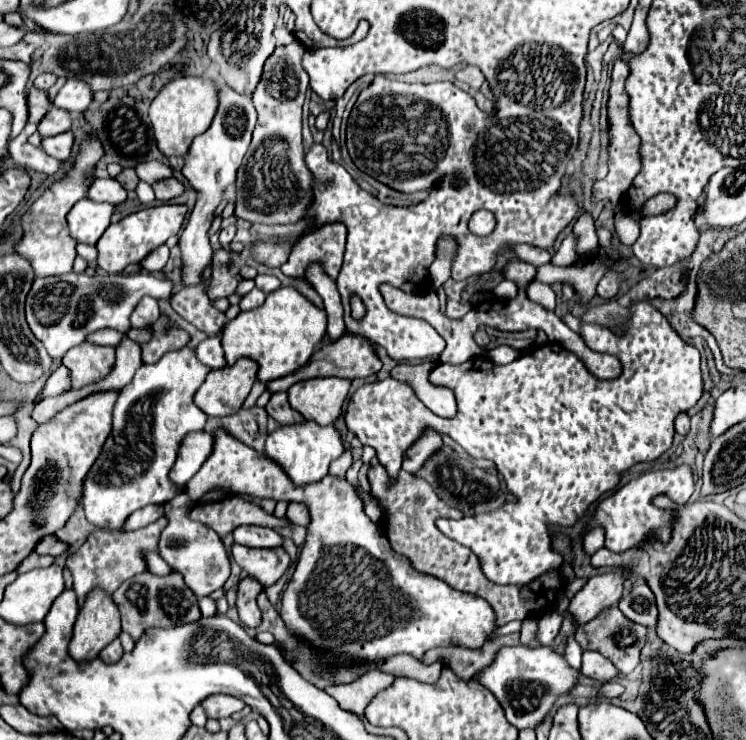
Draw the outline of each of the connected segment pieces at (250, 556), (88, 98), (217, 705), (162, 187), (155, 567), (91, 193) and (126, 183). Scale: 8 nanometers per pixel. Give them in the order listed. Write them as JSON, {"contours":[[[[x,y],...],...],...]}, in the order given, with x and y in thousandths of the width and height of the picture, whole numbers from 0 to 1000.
{"contours":[[[[314,735],[311,751],[316,762],[332,773],[332,778],[343,781],[357,795],[365,792],[389,765],[389,754],[378,738],[357,743],[357,741],[332,741]]],[[[91,108],[78,124],[78,130],[72,132],[72,143],[91,149],[94,154],[113,151],[121,143],[121,138],[123,138],[123,124],[118,114],[107,108]]],[[[287,938],[279,941],[271,949],[271,957],[276,959],[279,970],[295,973],[295,970],[308,970],[314,962],[322,962],[327,957],[327,949],[314,943],[314,941],[300,941],[300,938]]],[[[220,241],[220,243],[212,243],[204,249],[206,259],[209,259],[209,268],[212,270],[228,270],[228,268],[236,268],[247,259],[247,249],[241,251],[241,246],[236,241]]],[[[193,745],[193,753],[196,754],[198,770],[202,774],[213,777],[213,778],[221,778],[232,773],[232,770],[214,753],[214,750],[210,746]]],[[[129,241],[126,249],[118,254],[115,265],[126,273],[145,273],[145,276],[155,278],[169,270],[169,257],[153,241],[145,241],[145,243]]],[[[174,227],[174,230],[164,230],[158,238],[155,238],[155,243],[169,254],[169,257],[180,257],[182,254],[182,249],[185,249],[185,238],[182,238],[182,232]]]]}

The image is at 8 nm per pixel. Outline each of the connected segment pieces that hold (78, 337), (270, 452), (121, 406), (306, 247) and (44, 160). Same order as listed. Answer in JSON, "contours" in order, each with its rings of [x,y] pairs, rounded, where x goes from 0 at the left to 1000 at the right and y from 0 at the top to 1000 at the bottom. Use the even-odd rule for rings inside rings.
{"contours":[[[[86,370],[48,376],[35,400],[35,432],[46,454],[59,465],[64,478],[80,486],[88,473],[113,462],[121,449],[134,443],[153,443],[161,449],[174,446],[172,427],[182,416],[190,400],[228,403],[228,381],[204,370]]],[[[408,570],[402,576],[378,576],[359,586],[357,616],[367,622],[397,657],[429,651],[440,641],[440,630],[461,611],[458,595],[448,576],[426,576],[421,570]]],[[[241,470],[223,476],[209,492],[190,492],[180,505],[180,514],[164,524],[153,549],[150,584],[113,649],[110,686],[115,692],[118,705],[131,714],[158,716],[180,689],[196,681],[220,681],[236,670],[236,659],[225,649],[225,638],[231,632],[231,614],[239,611],[241,597],[252,584],[273,581],[276,576],[279,562],[260,546],[260,532],[276,514],[279,503],[282,497],[263,486],[260,473]]],[[[437,303],[418,316],[410,316],[391,338],[386,354],[381,357],[381,370],[394,376],[408,376],[416,357],[432,357],[434,368],[450,378],[458,359],[458,343],[464,330],[461,303]]],[[[32,176],[27,184],[21,184],[16,192],[13,192],[13,214],[21,224],[32,227],[32,230],[48,230],[48,232],[59,232],[64,238],[70,238],[78,227],[80,227],[80,216],[75,214],[67,214],[56,200],[48,200],[38,192],[38,184],[43,181],[46,176]]]]}

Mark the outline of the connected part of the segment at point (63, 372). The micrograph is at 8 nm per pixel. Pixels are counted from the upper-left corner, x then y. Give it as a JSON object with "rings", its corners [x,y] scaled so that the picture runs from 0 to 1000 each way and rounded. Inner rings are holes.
{"rings":[[[78,495],[67,511],[62,514],[62,522],[59,522],[59,538],[62,535],[75,535],[75,532],[83,532],[94,524],[94,508],[91,508],[91,497],[86,495]]]}

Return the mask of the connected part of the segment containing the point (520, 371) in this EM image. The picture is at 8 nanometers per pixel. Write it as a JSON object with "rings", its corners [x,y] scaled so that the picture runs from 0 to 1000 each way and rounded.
{"rings":[[[850,408],[850,414],[845,414],[845,424],[847,427],[834,438],[831,449],[807,438],[780,438],[780,459],[786,468],[791,468],[791,473],[820,478],[834,489],[834,505],[823,514],[802,514],[788,503],[786,492],[772,478],[756,473],[751,465],[737,462],[716,470],[708,478],[700,478],[678,495],[662,492],[654,481],[633,484],[614,493],[587,492],[575,511],[580,519],[603,522],[609,527],[614,559],[603,568],[582,562],[582,557],[576,557],[560,541],[552,522],[544,516],[517,511],[488,519],[466,541],[461,559],[464,578],[475,584],[488,603],[499,603],[504,608],[504,616],[520,635],[525,653],[532,647],[544,608],[574,578],[611,595],[633,619],[660,622],[668,638],[676,643],[681,662],[692,670],[690,678],[654,692],[658,697],[638,695],[609,705],[590,700],[584,711],[603,730],[627,738],[643,754],[651,781],[662,789],[710,789],[721,778],[749,768],[755,759],[752,750],[740,741],[740,714],[767,711],[794,678],[828,654],[828,641],[834,635],[842,635],[853,624],[877,622],[895,603],[901,603],[906,559],[922,557],[941,538],[944,516],[938,500],[938,476],[920,465],[874,411]]]}

